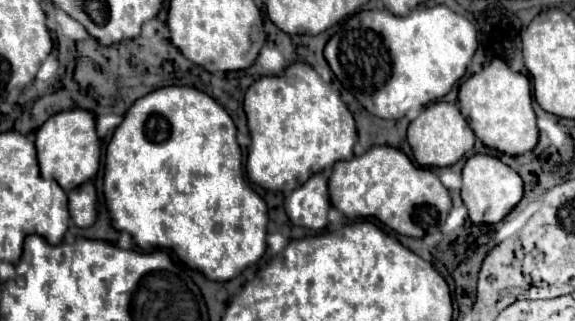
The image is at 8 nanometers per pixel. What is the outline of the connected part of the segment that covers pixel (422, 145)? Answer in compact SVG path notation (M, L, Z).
M433 102L409 124L407 140L413 148L415 160L421 166L453 166L473 148L475 132L469 128L457 104Z

